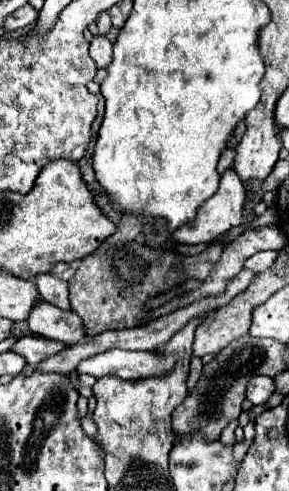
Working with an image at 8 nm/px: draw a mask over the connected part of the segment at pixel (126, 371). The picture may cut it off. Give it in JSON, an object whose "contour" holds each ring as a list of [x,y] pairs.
{"contour":[[[106,350],[102,354],[82,360],[76,368],[78,374],[92,374],[96,378],[116,374],[120,378],[148,378],[166,374],[172,370],[176,358],[160,356],[154,352],[132,352],[132,350]]]}

